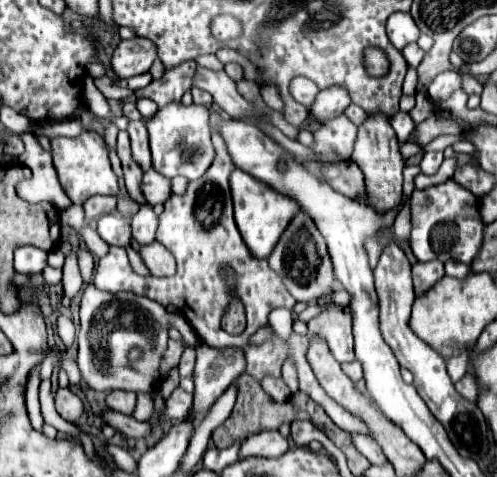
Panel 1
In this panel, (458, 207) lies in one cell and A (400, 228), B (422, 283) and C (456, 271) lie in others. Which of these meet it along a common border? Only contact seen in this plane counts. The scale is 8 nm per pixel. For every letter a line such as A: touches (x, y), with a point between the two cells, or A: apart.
A: touches (410, 220)
B: touches (431, 260)
C: touches (457, 260)

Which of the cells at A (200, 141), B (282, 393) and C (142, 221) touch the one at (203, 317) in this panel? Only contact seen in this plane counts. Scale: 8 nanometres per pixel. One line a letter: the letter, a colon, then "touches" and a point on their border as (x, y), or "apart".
A: touches (211, 161)
B: touches (270, 375)
C: touches (156, 228)

